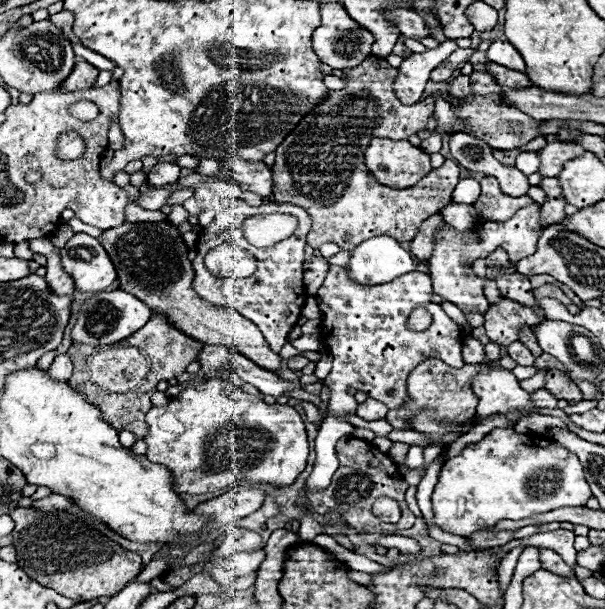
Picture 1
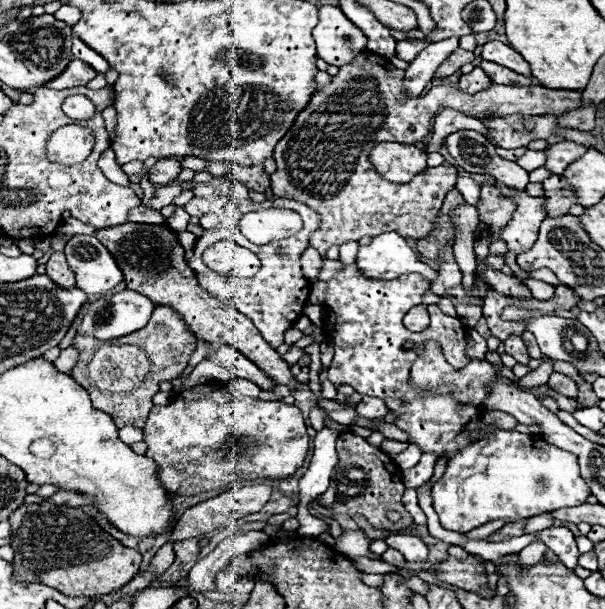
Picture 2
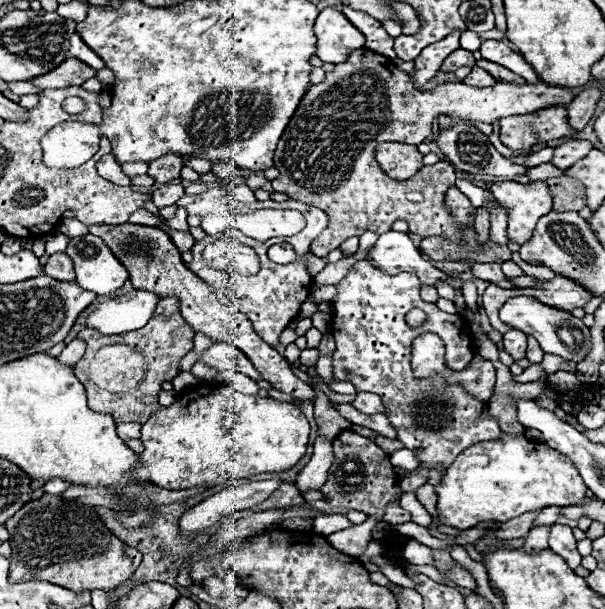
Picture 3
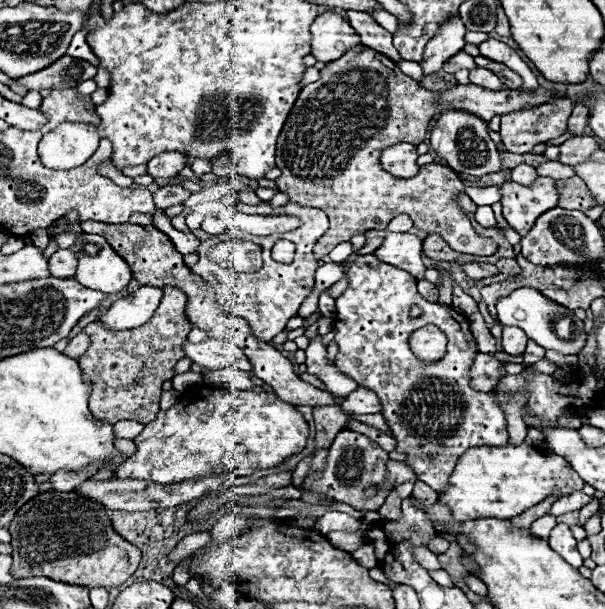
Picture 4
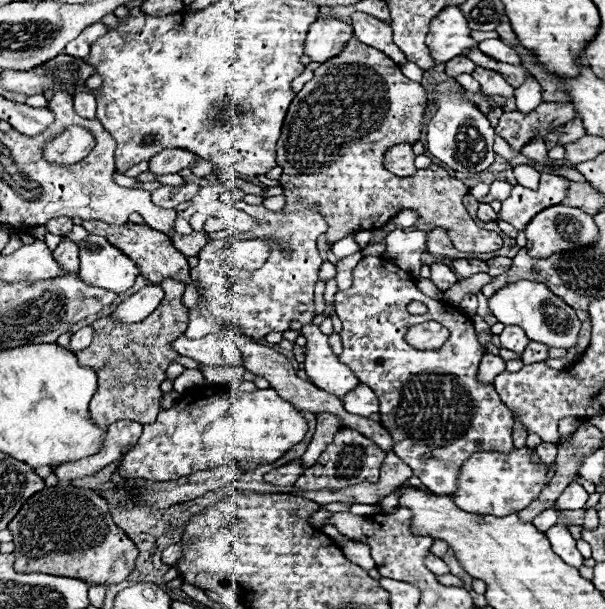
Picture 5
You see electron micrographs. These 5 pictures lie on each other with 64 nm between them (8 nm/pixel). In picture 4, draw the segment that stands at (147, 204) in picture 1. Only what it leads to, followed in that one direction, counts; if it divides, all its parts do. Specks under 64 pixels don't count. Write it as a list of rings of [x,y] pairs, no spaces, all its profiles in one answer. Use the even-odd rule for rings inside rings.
[[[168,184],[168,186],[162,186],[154,192],[154,204],[164,210],[168,206],[182,204],[188,196],[190,196],[190,192],[184,190],[180,184]]]

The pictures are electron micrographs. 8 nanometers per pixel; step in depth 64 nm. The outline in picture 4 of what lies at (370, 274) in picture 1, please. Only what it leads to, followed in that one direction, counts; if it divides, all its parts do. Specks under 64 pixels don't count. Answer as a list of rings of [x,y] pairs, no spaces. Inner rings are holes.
[[[388,232],[374,256],[384,264],[394,264],[394,268],[402,268],[418,280],[424,280],[426,266],[422,262],[422,240],[414,234]],[[453,280],[452,306],[465,316],[470,316],[478,311],[478,304],[476,301],[463,291],[455,280]]]

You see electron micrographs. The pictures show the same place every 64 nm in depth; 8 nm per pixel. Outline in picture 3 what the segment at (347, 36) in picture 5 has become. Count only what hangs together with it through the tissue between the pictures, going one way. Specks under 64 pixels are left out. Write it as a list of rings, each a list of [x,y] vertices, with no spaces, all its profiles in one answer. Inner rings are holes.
[[[332,6],[320,10],[320,16],[314,24],[314,34],[318,38],[316,56],[330,64],[346,62],[350,52],[364,46],[362,32],[358,32],[350,20],[346,20],[346,16]]]

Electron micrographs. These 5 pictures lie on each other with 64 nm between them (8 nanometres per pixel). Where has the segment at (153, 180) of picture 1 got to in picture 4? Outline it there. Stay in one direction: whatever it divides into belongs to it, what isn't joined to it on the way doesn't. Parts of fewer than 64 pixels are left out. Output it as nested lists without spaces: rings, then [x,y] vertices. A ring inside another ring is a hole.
[[[162,152],[148,162],[148,174],[152,178],[176,178],[188,164],[188,156],[180,152]]]

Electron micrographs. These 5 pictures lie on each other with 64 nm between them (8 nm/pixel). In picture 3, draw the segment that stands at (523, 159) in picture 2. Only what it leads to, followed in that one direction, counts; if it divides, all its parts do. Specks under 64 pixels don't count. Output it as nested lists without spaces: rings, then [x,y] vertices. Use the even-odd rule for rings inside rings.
[[[552,147],[542,148],[542,150],[538,150],[538,152],[530,152],[530,154],[526,156],[524,166],[526,166],[526,168],[534,168],[534,166],[540,166],[540,164],[546,164],[546,162],[552,160],[552,154],[554,154],[554,148]]]

